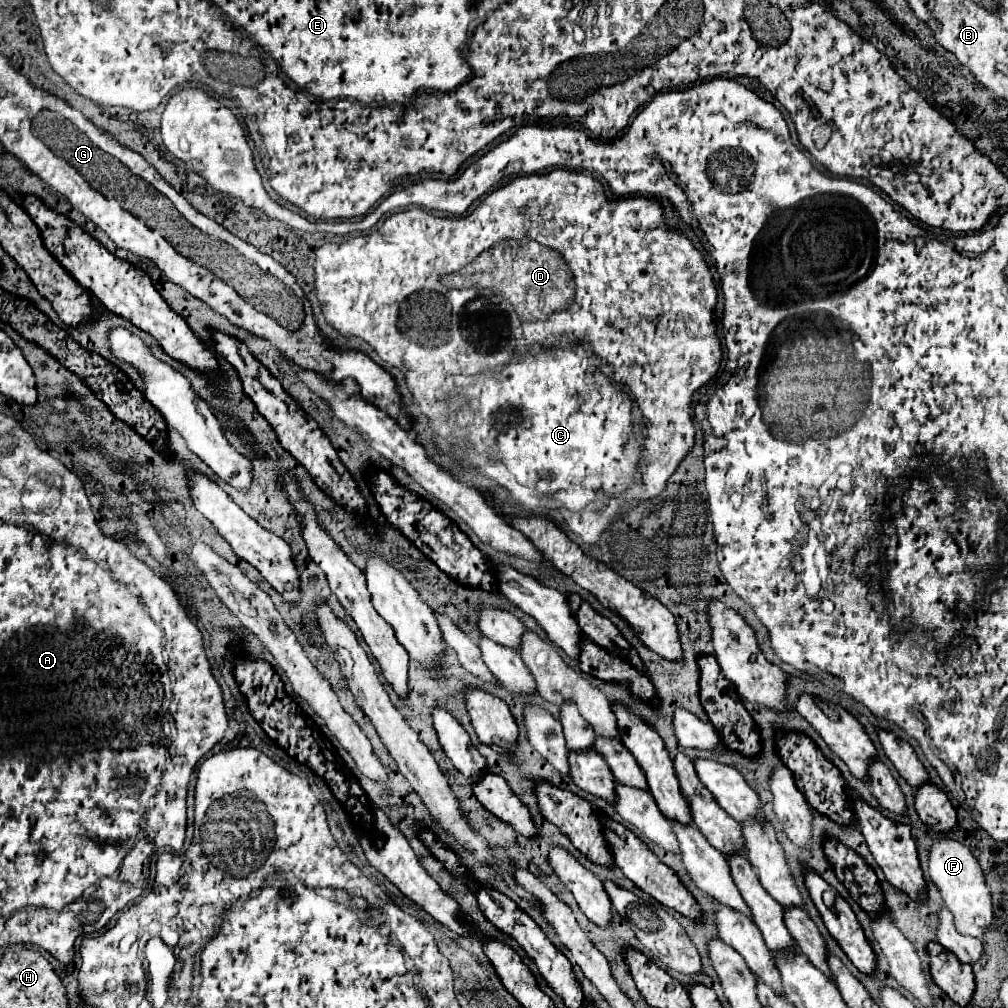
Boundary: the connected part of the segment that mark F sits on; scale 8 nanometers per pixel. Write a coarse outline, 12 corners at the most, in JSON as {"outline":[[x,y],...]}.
{"outline":[[952,838],[932,844],[928,866],[962,936],[994,920],[974,854]]}

